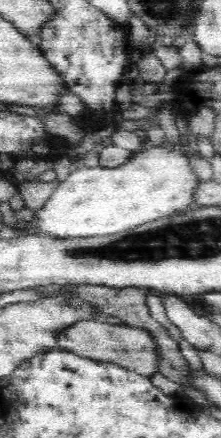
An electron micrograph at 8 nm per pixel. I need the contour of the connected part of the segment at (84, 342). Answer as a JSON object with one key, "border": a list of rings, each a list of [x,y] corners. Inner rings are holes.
{"border":[[[106,319],[81,321],[71,325],[60,335],[59,349],[72,350],[93,361],[107,362],[148,377],[159,373],[162,361],[161,354],[158,353],[158,341],[146,329]]]}

